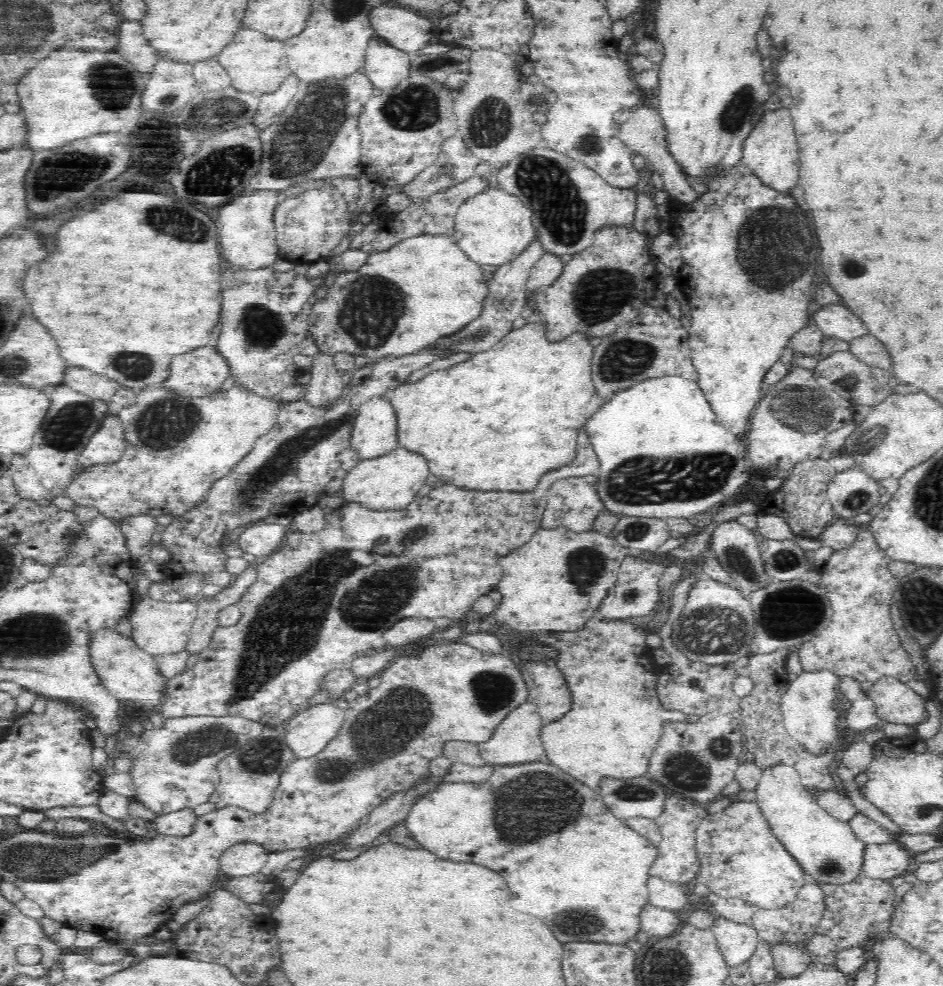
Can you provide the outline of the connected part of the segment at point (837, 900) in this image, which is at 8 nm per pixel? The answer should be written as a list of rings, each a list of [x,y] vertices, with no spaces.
[[[862,874],[850,882],[822,883],[818,884],[818,888],[826,896],[824,908],[818,926],[802,947],[810,963],[820,965],[834,965],[836,954],[845,948],[864,946],[878,929],[877,926],[889,920],[898,897],[889,879],[873,879]]]

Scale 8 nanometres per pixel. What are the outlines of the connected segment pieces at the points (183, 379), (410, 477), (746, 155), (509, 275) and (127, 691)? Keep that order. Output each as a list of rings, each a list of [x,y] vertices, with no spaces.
[[[200,346],[192,352],[172,358],[172,370],[168,376],[168,388],[186,394],[186,384],[194,384],[206,390],[218,390],[230,374],[228,362],[214,346]]]
[[[398,445],[390,449],[390,452],[386,452],[384,456],[360,460],[342,480],[339,494],[346,501],[360,502],[371,510],[392,510],[392,508],[404,510],[408,502],[415,497],[414,494],[420,490],[420,486],[424,484],[426,476],[428,476],[426,460],[420,454],[404,450]]]
[[[784,108],[764,110],[762,118],[754,122],[752,130],[742,142],[742,162],[746,162],[764,184],[776,190],[790,190],[796,182],[796,142],[792,132],[792,118],[790,112]]]
[[[537,238],[521,253],[516,260],[512,260],[510,264],[502,265],[494,269],[494,274],[490,280],[485,280],[487,284],[487,295],[482,303],[480,314],[467,322],[459,331],[444,335],[438,338],[432,346],[428,345],[426,350],[437,350],[441,354],[441,358],[448,357],[458,352],[466,352],[466,354],[476,354],[476,352],[484,352],[490,346],[494,346],[500,338],[506,336],[513,329],[512,322],[520,316],[526,303],[525,282],[529,273],[529,268],[534,261],[542,258],[544,250],[541,250]]]
[[[100,628],[90,634],[88,656],[93,671],[108,694],[122,703],[132,700],[146,704],[150,710],[159,708],[170,680],[160,676],[152,655],[138,647],[131,637],[116,632],[114,628]]]

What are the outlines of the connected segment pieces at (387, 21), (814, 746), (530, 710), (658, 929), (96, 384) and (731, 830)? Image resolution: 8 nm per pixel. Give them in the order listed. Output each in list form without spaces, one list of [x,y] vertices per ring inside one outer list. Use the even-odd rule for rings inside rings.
[[[378,4],[370,10],[367,19],[375,36],[409,54],[415,54],[435,39],[435,24],[432,26],[426,18],[420,18],[404,7]]]
[[[828,670],[818,672],[802,671],[796,680],[788,681],[780,697],[780,722],[787,735],[800,743],[807,753],[824,754],[832,743],[837,743],[838,729],[842,725],[842,714],[835,709],[838,693],[837,675]]]
[[[531,699],[526,700],[508,712],[486,742],[476,743],[481,758],[493,766],[541,760],[545,754],[540,738],[542,725],[541,716],[537,713],[535,703]]]
[[[646,903],[638,913],[640,930],[650,937],[666,938],[672,936],[680,926],[682,915],[671,910]]]
[[[66,366],[62,374],[64,374],[62,385],[92,400],[107,401],[120,386],[115,380],[110,380],[110,377],[104,376],[104,374],[94,374],[86,368]]]
[[[732,799],[730,804],[714,807],[695,830],[696,886],[706,884],[705,891],[742,898],[766,909],[794,900],[806,872],[770,830],[755,802]]]

